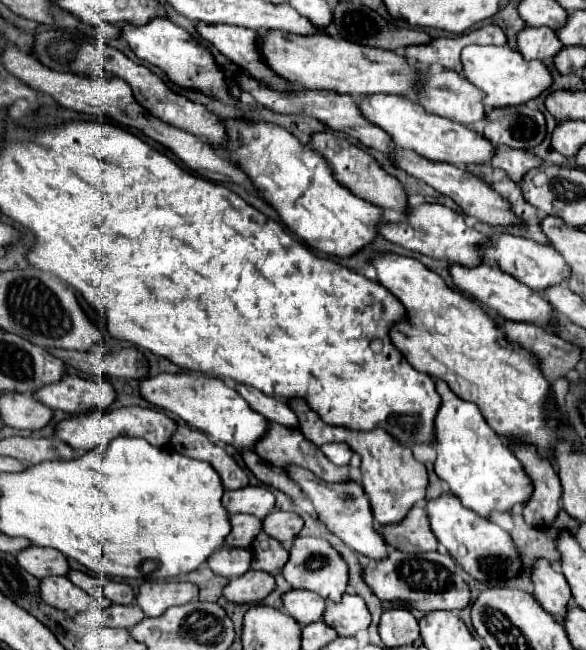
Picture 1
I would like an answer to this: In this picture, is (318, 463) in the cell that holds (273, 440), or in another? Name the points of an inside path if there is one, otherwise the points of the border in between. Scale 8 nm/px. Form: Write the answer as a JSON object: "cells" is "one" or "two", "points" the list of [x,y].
{"cells":"one","points":[[295,453]]}

